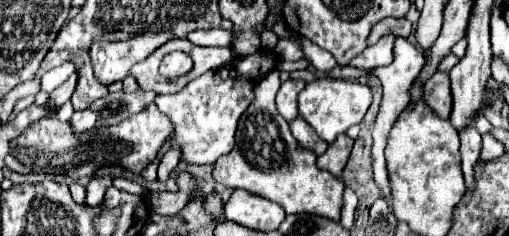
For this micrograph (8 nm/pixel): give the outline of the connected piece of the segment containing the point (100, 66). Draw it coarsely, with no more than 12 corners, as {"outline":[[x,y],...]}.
{"outline":[[135,35],[119,43],[93,43],[97,81],[123,81],[135,63],[173,35]]}

